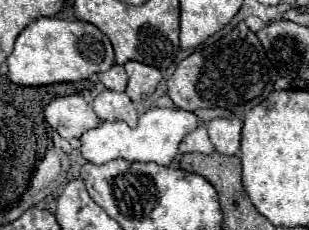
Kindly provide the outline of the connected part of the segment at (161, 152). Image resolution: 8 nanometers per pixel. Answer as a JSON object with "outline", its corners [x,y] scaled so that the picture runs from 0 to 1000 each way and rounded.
{"outline":[[[489,470],[476,478],[437,557],[417,557],[405,530],[333,530],[327,548],[282,565],[262,609],[262,670],[282,704],[340,713],[372,687],[417,704],[502,704],[515,722],[547,722],[573,661],[586,609],[638,557],[638,504],[579,470]]]}

